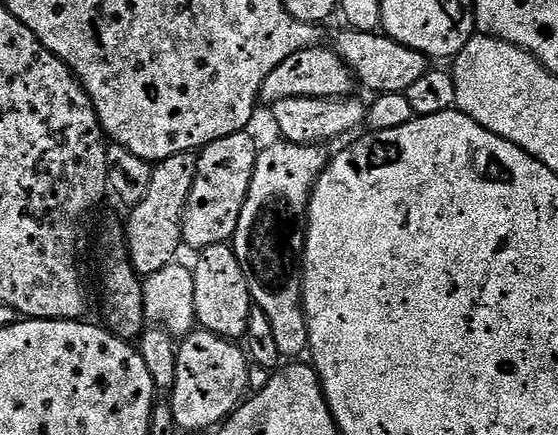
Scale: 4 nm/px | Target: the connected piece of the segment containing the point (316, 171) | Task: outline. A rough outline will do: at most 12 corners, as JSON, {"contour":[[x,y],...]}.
{"contour":[[316,143],[257,152],[231,246],[277,349],[309,348],[299,264]]}

